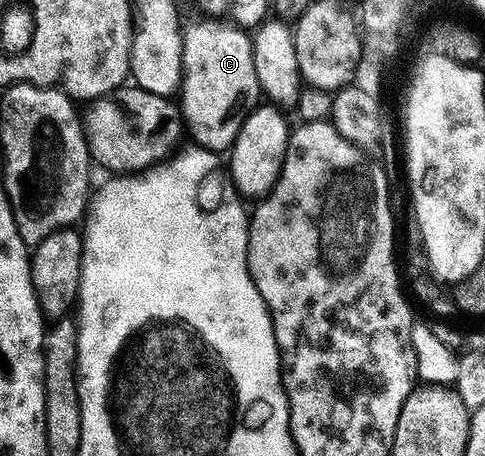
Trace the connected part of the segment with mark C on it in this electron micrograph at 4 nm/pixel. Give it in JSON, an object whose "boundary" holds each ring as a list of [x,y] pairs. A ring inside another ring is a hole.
{"boundary":[[[202,20],[196,26],[186,27],[183,35],[183,81],[177,91],[177,102],[181,107],[181,118],[185,123],[186,133],[192,134],[194,141],[202,146],[204,150],[214,150],[216,152],[230,151],[231,146],[235,142],[235,138],[239,135],[241,124],[251,115],[251,111],[261,102],[261,91],[259,89],[259,81],[257,80],[257,68],[255,67],[255,47],[253,38],[246,29],[236,28],[234,25],[226,24],[222,26],[219,20]]]}

